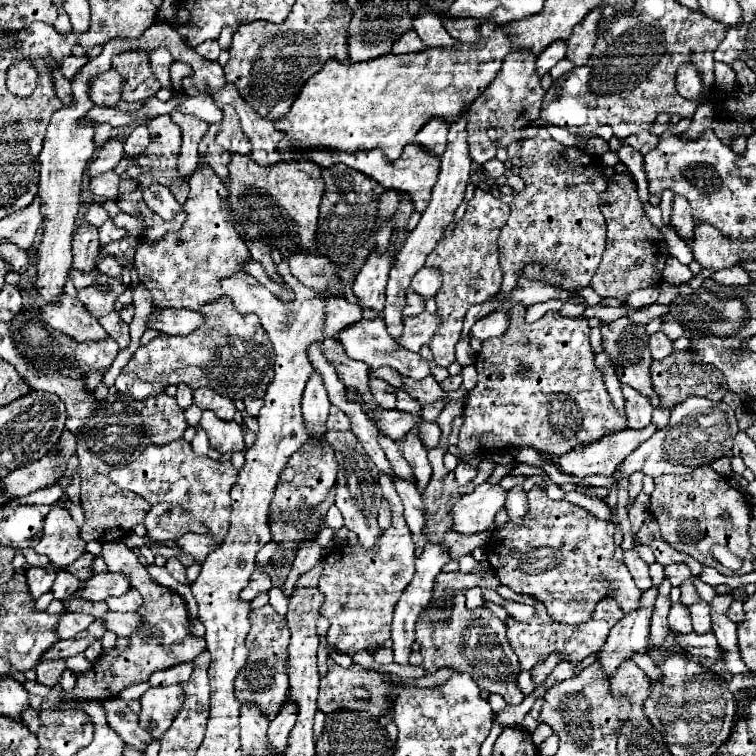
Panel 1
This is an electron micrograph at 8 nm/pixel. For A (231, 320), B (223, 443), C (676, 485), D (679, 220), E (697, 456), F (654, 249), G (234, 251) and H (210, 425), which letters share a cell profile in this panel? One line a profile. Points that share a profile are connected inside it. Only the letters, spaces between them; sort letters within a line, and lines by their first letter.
A
B H
C
D
E
F
G

